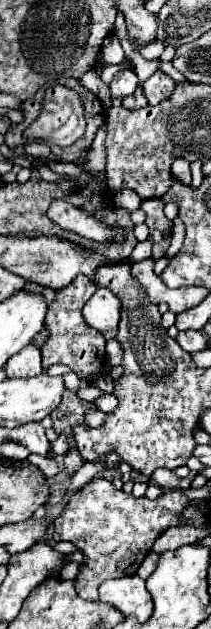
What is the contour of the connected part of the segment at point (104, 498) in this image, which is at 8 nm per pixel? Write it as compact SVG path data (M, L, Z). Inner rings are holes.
M93 478L77 490L61 516L53 522L55 540L73 542L87 558L75 578L77 592L85 600L97 600L97 588L101 582L135 574L159 534L171 526L179 526L179 512L187 506L187 502L187 496L179 490L169 490L157 500L135 498L117 490L113 482L105 478Z

